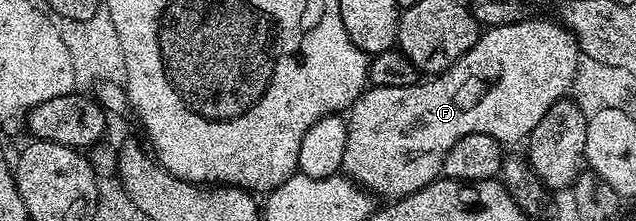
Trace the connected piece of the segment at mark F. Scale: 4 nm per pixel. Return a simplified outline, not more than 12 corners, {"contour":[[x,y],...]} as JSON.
{"contour":[[559,20],[484,29],[458,63],[365,88],[343,172],[377,198],[462,135],[523,142],[582,54]]}

